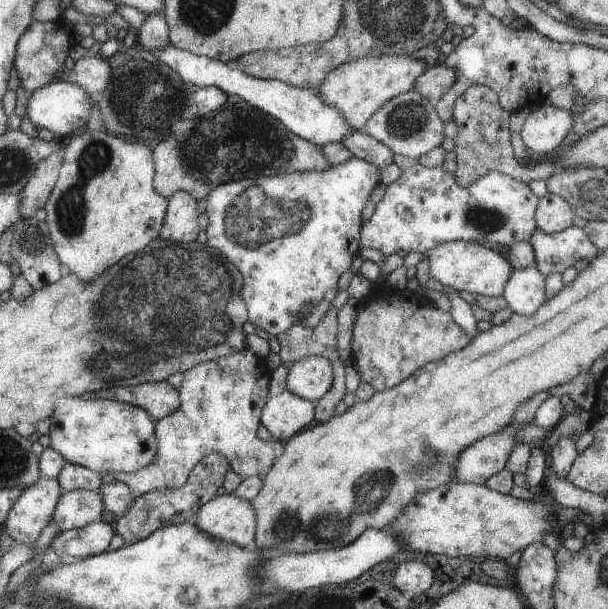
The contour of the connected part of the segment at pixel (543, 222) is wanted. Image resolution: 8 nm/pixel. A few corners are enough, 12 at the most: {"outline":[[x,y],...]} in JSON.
{"outline":[[546,193],[535,211],[535,230],[554,234],[572,227],[575,212]]}

